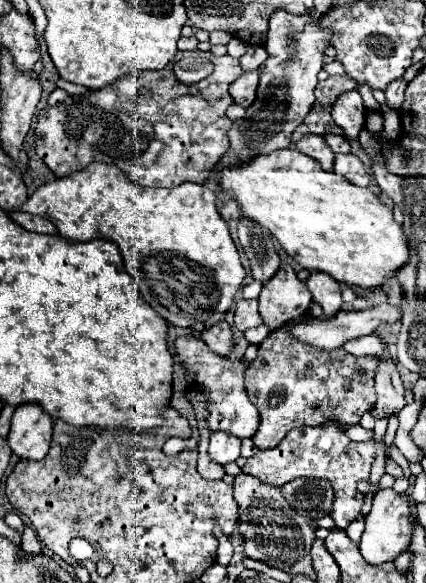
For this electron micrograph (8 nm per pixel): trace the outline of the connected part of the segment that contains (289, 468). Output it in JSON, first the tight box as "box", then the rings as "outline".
{"box":[243,422,375,530],"outline":[[[329,422],[321,428],[295,428],[293,432],[289,432],[289,436],[285,436],[285,440],[277,448],[261,450],[255,456],[247,458],[243,472],[271,486],[287,484],[289,480],[295,480],[299,476],[327,478],[335,488],[331,518],[335,520],[337,528],[345,530],[361,512],[363,494],[357,492],[357,482],[369,480],[373,460],[375,460],[373,440],[353,442],[337,428],[337,422]]]}

